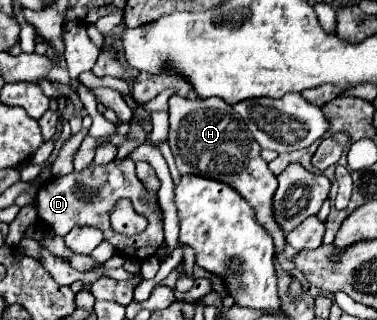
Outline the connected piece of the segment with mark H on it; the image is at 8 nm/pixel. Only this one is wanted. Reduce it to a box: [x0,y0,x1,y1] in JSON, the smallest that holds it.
[170,96,286,252]

